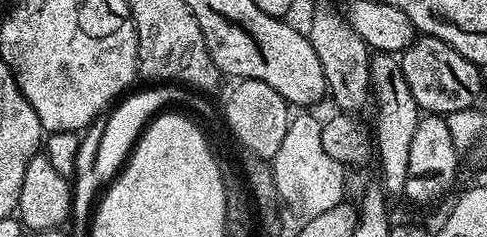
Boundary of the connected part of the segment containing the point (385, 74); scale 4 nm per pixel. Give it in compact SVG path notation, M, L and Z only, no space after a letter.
M373 53L369 57L370 80L372 81L371 97L376 102L376 134L374 130L374 150L380 154L380 178L385 195L403 195L404 187L409 185L410 144L414 141L414 128L418 128L422 111L410 96L406 78L402 76L400 59L394 54Z

